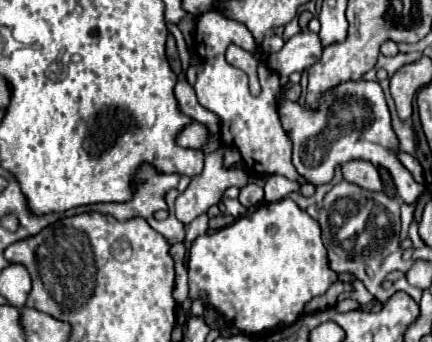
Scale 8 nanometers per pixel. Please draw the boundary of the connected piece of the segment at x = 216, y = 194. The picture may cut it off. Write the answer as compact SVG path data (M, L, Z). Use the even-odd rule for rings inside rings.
M222 147L216 153L206 155L206 163L200 175L190 179L190 185L180 193L180 221L188 225L198 215L206 213L208 207L220 203L226 187L244 187L248 175L242 169L224 169L222 167Z

